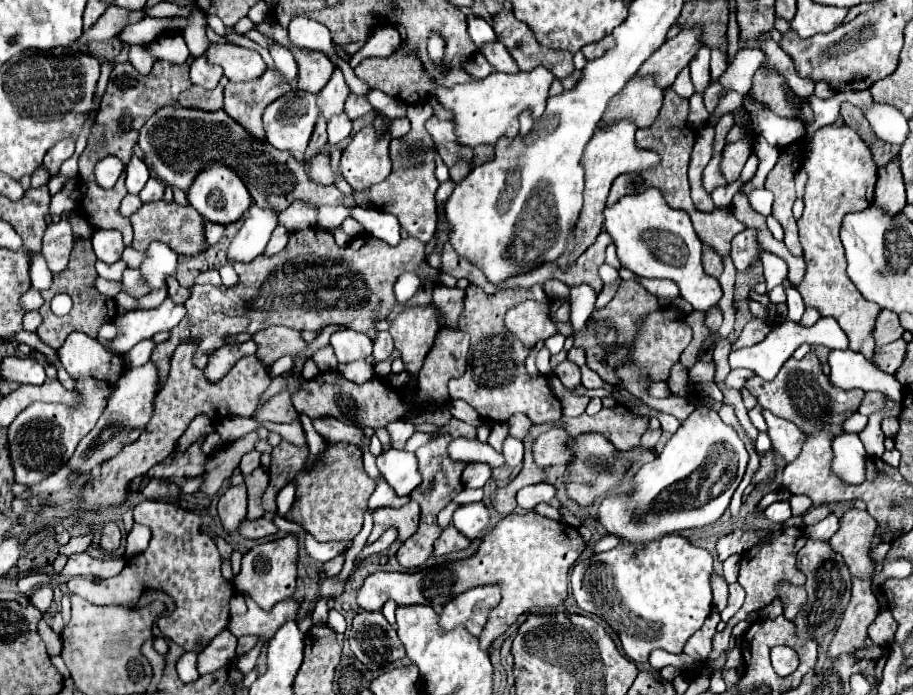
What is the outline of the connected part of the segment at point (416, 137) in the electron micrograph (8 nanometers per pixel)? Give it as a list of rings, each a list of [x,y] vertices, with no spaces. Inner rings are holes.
[[[428,102],[408,106],[408,118],[412,122],[410,132],[390,142],[390,160],[392,160],[390,176],[384,182],[374,184],[368,190],[354,192],[353,197],[356,203],[364,197],[374,205],[376,210],[382,209],[384,212],[394,214],[410,236],[416,236],[418,240],[426,244],[436,232],[434,194],[436,194],[436,188],[440,186],[434,176],[438,148],[434,148],[434,138],[430,136],[430,132],[426,132],[426,120],[432,118],[432,106]]]

